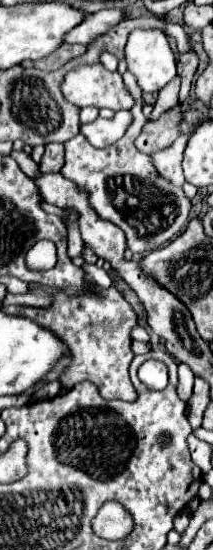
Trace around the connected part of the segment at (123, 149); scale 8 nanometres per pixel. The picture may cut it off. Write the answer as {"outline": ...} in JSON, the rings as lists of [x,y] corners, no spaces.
{"outline":[[[127,70],[122,78],[136,101],[130,110],[133,121],[129,133],[125,133],[119,143],[105,149],[95,149],[81,133],[75,135],[65,143],[65,165],[61,175],[87,189],[91,195],[91,205],[99,217],[117,223],[117,227],[125,231],[127,249],[131,253],[147,253],[173,241],[173,237],[181,231],[189,219],[187,197],[181,187],[173,187],[173,183],[157,175],[151,155],[145,155],[135,147],[133,141],[147,123],[147,117],[143,115],[144,101],[135,76]]]}

